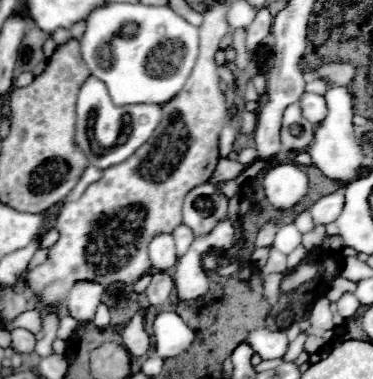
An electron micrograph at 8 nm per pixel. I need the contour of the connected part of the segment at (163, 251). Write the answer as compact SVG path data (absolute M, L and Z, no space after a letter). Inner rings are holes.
M159 234L149 244L149 258L155 270L165 272L175 266L177 254L175 254L175 240L171 234Z

